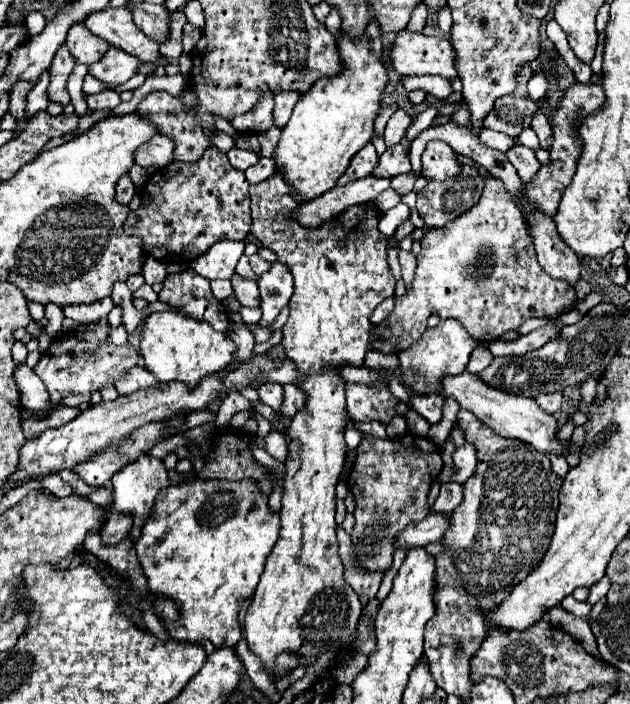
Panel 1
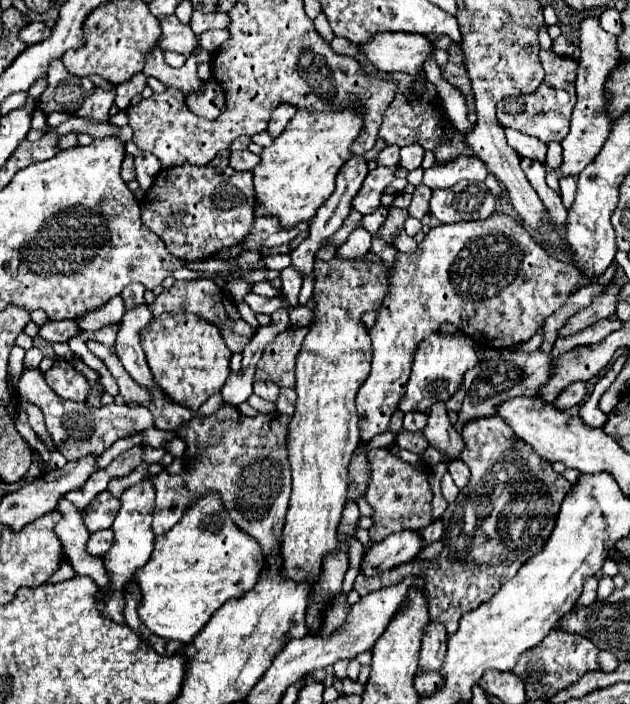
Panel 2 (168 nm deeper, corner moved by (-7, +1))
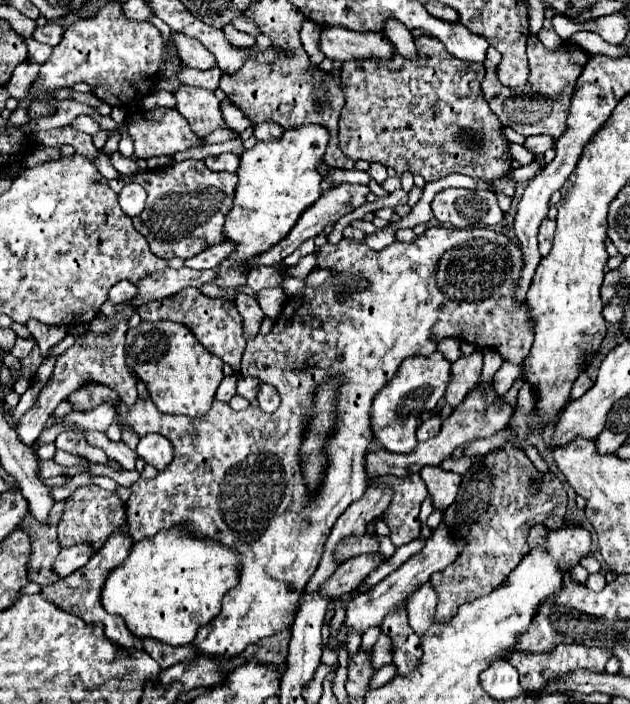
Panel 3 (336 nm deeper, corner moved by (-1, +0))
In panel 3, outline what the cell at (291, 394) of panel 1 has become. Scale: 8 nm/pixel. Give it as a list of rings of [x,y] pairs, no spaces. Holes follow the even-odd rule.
[[[262,384],[260,392],[258,392],[258,406],[262,412],[276,412],[280,406],[278,390],[270,384]]]

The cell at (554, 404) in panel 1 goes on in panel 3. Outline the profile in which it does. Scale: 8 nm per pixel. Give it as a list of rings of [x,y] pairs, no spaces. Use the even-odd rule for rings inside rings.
[[[582,372],[582,374],[574,380],[574,386],[572,386],[572,390],[570,390],[570,400],[580,398],[590,386],[592,386],[592,378],[590,378],[586,372]]]

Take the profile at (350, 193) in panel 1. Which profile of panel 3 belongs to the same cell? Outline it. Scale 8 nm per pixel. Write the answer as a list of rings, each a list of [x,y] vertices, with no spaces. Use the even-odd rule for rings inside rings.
[[[224,240],[222,244],[210,246],[202,250],[198,256],[186,260],[186,266],[196,268],[196,270],[206,270],[206,268],[216,268],[222,260],[226,260],[232,252],[236,250],[236,244],[230,244],[230,240]]]

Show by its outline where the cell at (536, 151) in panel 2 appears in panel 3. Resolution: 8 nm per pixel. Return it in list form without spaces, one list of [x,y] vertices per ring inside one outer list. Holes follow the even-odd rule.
[[[528,136],[524,142],[524,148],[530,150],[538,158],[548,148],[554,148],[554,138],[552,136]]]

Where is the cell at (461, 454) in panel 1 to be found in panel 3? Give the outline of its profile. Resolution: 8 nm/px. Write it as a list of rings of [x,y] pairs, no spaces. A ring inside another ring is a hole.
[[[434,466],[423,467],[419,474],[422,476],[422,480],[426,482],[426,486],[428,486],[434,508],[446,510],[448,504],[452,504],[454,496],[458,494],[462,476],[456,474],[456,472],[444,472],[444,470],[434,468]]]

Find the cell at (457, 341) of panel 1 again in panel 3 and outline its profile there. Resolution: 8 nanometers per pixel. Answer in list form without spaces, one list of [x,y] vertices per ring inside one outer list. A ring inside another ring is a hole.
[[[438,350],[430,356],[410,356],[400,364],[398,376],[394,376],[394,380],[390,380],[390,384],[386,384],[386,388],[382,388],[382,392],[374,398],[372,428],[376,440],[380,440],[386,450],[396,454],[408,454],[416,448],[418,418],[422,412],[432,410],[444,396],[446,386],[452,378],[450,366],[452,362]]]

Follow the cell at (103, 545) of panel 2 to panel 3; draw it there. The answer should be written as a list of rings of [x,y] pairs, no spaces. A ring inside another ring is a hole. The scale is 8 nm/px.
[[[82,542],[82,544],[74,544],[70,548],[62,548],[56,562],[54,562],[54,570],[60,574],[60,576],[68,576],[72,572],[76,572],[78,568],[82,568],[92,556],[92,546],[88,542]]]

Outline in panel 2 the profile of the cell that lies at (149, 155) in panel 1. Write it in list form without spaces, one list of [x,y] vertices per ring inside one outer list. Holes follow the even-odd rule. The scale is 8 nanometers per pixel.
[[[132,141],[126,143],[126,151],[134,155],[134,165],[136,165],[136,181],[140,185],[142,191],[148,191],[152,187],[156,175],[161,170],[161,162],[159,159],[146,153],[142,149],[138,149]]]

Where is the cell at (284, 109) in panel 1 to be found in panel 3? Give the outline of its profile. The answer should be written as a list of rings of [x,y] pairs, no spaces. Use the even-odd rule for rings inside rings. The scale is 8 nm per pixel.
[[[264,122],[264,124],[254,126],[256,140],[276,140],[282,136],[282,132],[284,132],[284,128],[278,126],[276,122]]]

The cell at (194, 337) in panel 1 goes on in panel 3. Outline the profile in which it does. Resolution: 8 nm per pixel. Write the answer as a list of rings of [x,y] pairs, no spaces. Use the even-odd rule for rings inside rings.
[[[140,322],[126,332],[126,362],[130,370],[146,384],[152,402],[164,414],[202,416],[210,410],[214,394],[224,378],[222,360],[210,354],[178,322]]]

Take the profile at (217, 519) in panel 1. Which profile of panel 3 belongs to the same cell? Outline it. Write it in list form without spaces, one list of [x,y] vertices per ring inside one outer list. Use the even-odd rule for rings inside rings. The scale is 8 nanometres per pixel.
[[[176,524],[166,532],[134,544],[126,564],[120,564],[106,580],[102,606],[126,620],[138,638],[154,638],[170,646],[190,644],[200,626],[220,612],[222,596],[240,582],[240,554],[212,538],[200,538]]]

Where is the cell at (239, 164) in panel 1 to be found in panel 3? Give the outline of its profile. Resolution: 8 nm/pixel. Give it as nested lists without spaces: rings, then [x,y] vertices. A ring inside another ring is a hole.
[[[220,154],[220,156],[212,156],[204,160],[206,166],[210,170],[226,170],[226,172],[236,172],[238,164],[240,164],[240,156],[238,154]]]

